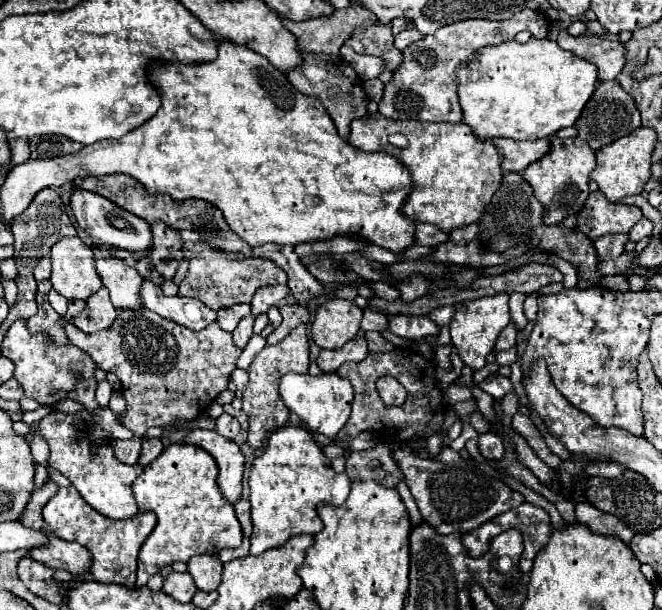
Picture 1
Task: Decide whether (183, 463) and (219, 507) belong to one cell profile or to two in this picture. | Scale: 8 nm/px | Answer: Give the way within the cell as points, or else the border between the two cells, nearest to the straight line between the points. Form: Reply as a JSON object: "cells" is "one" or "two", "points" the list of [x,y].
{"cells":"one","points":[[193,480]]}

